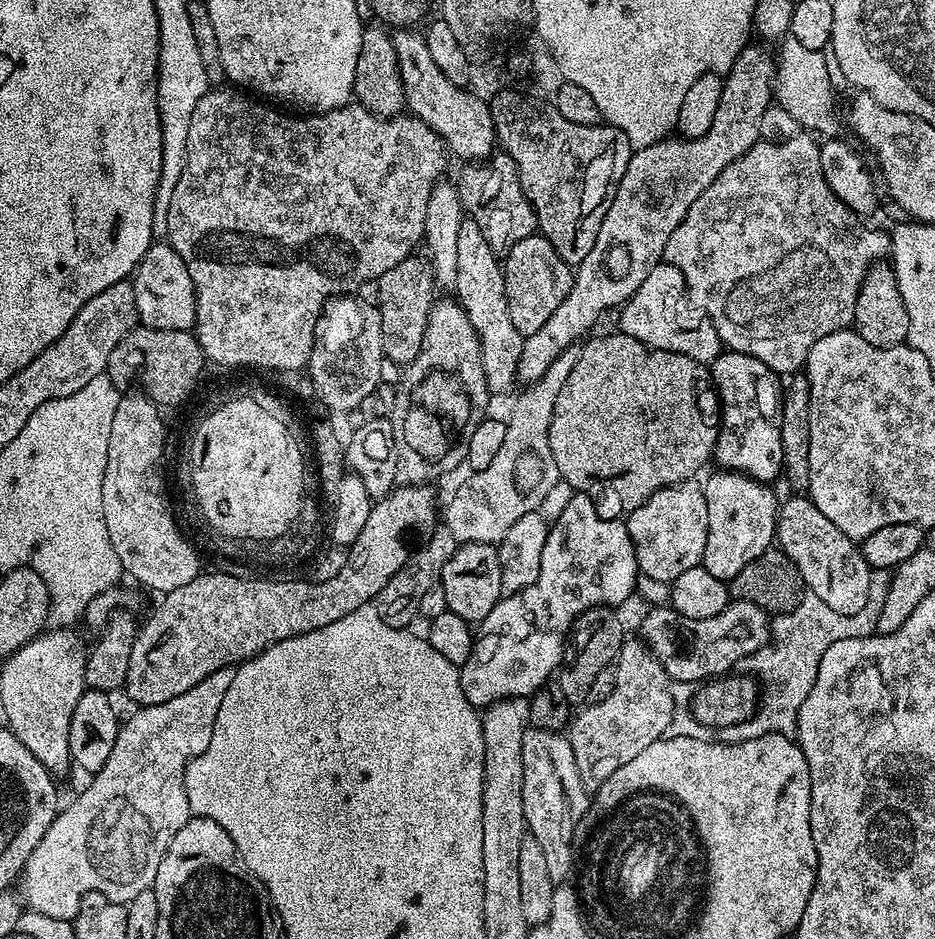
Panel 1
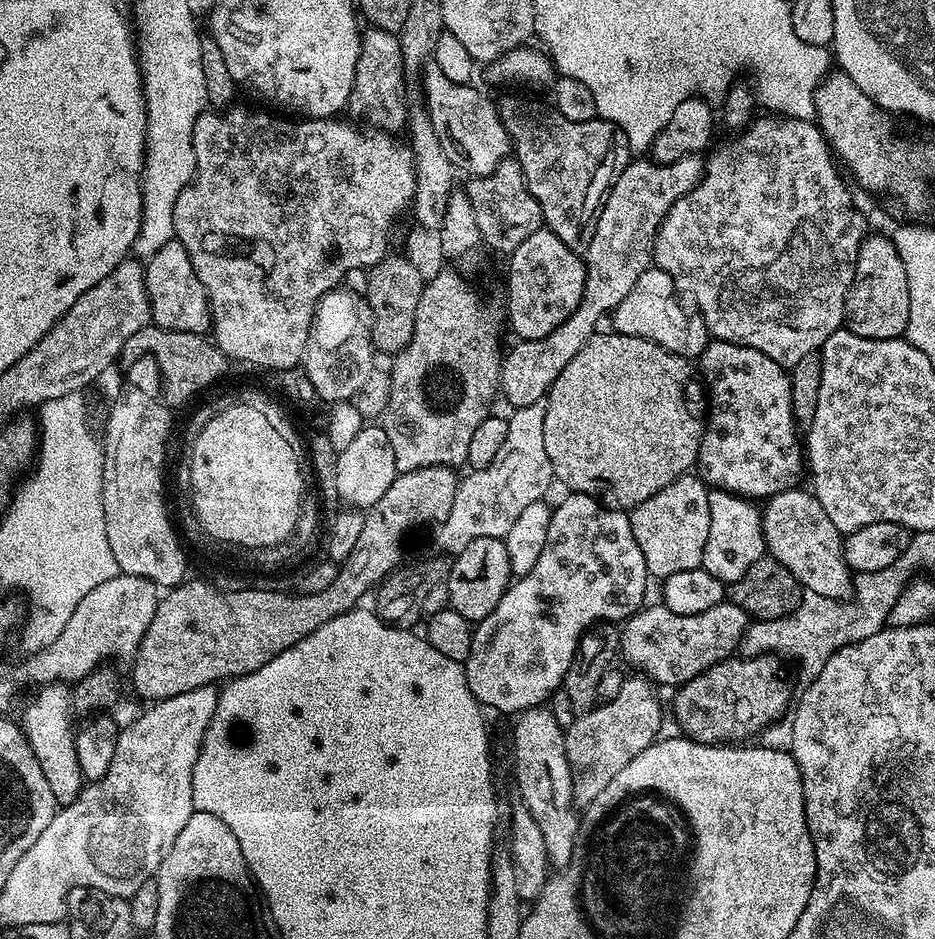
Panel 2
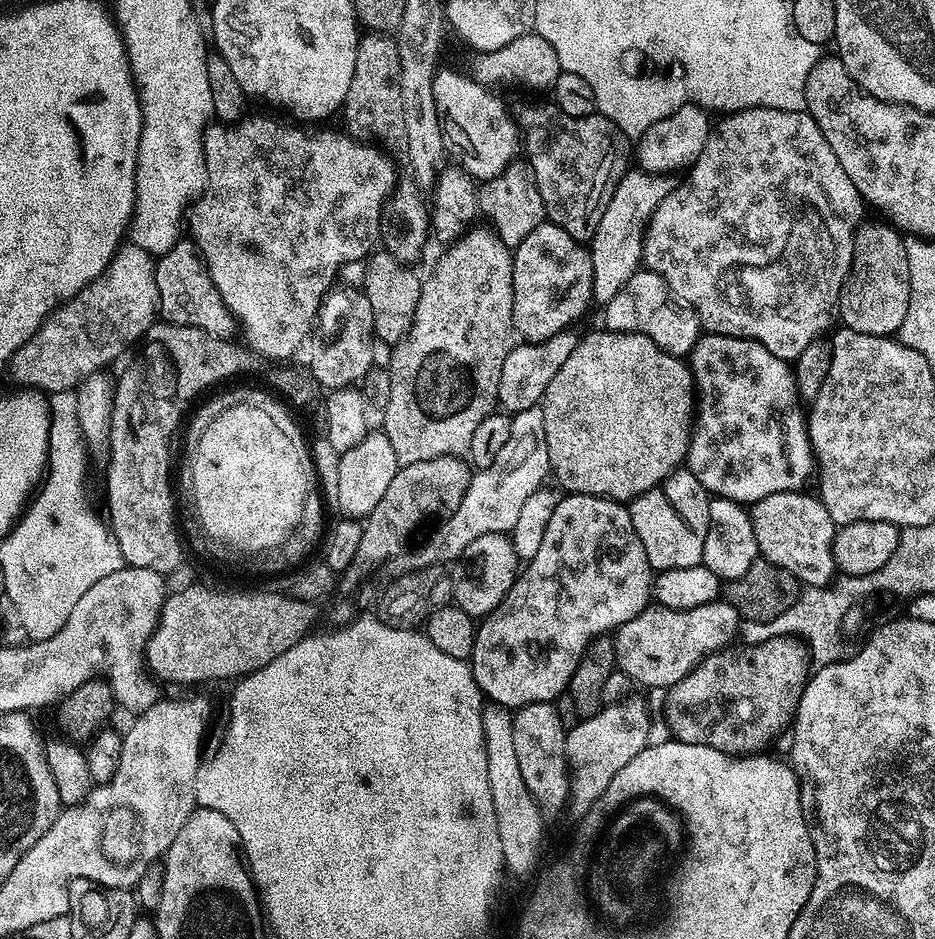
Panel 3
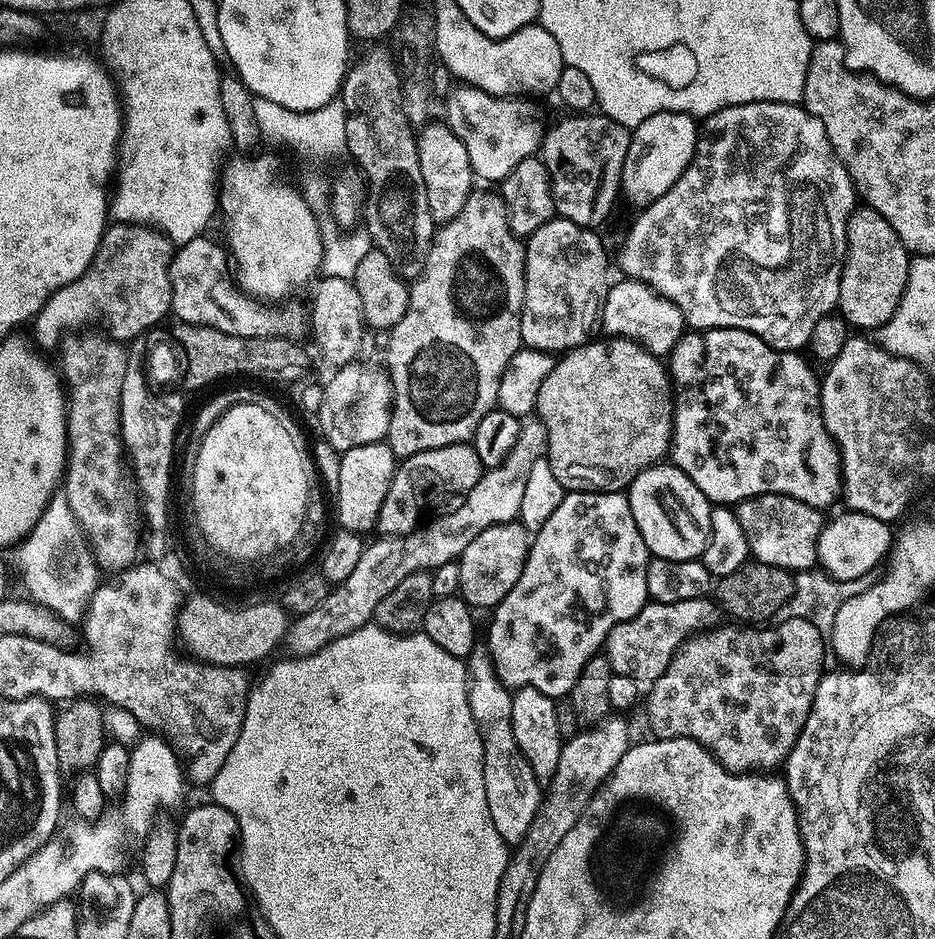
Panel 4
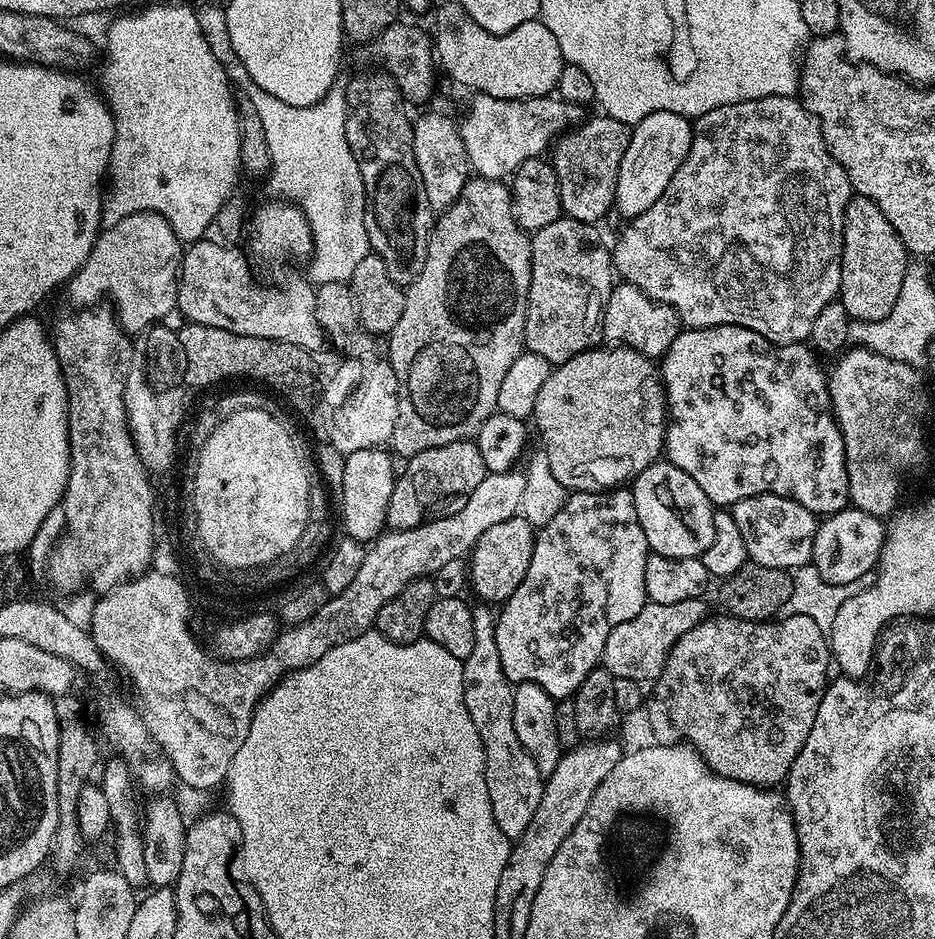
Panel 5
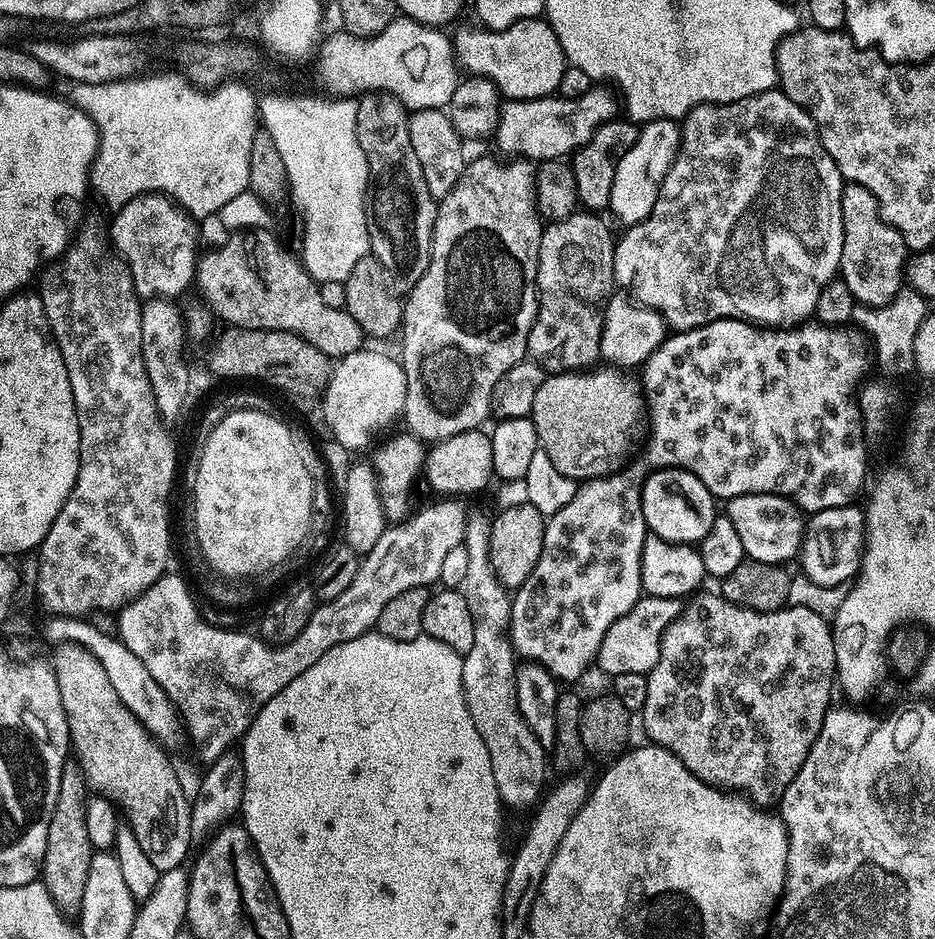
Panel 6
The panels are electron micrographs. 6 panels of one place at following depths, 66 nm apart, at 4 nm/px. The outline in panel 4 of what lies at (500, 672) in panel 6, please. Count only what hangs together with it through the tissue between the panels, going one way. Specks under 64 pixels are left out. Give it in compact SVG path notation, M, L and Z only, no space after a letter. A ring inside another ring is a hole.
M476 647L472 655L467 657L466 663L470 710L480 727L482 738L486 802L490 806L490 818L494 818L494 826L498 829L498 834L502 834L504 843L517 846L538 814L542 803L542 784L530 770L526 758L522 758L518 742L514 742L514 726L510 718L512 692L497 679L487 647Z

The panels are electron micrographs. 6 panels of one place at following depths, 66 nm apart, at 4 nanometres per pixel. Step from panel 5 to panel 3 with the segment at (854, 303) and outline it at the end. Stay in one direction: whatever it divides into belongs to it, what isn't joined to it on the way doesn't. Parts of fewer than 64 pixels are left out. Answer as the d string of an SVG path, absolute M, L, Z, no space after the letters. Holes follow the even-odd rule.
M870 220L856 230L852 268L840 292L838 320L843 327L858 330L858 334L895 337L902 322L906 322L906 310L910 310L910 266L904 249L905 237L887 222Z

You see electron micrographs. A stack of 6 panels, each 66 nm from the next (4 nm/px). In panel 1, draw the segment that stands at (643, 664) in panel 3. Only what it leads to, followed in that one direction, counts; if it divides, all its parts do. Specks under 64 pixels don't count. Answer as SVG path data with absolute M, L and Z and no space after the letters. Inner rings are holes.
M732 600L714 618L686 618L671 606L649 607L639 635L664 668L669 681L692 686L731 673L740 659L753 655L770 640L770 616L754 602Z

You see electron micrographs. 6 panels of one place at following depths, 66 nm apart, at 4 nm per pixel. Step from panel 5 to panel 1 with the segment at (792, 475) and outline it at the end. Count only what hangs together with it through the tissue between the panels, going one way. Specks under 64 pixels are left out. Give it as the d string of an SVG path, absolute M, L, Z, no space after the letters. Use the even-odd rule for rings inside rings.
M721 351L719 358L710 365L712 382L716 385L716 395L720 397L720 433L716 439L714 460L721 469L739 472L755 480L772 482L784 471L784 454L782 450L782 384L781 377L766 362L758 362L750 354Z

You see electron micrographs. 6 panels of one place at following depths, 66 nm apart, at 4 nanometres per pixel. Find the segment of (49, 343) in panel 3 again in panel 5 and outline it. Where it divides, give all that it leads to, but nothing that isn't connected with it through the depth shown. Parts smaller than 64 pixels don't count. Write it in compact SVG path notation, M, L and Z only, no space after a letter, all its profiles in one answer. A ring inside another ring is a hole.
M139 212L122 218L114 226L104 228L99 233L82 268L68 281L66 291L73 309L91 308L99 305L103 296L109 296L111 307L116 313L120 327L129 334L143 333L157 325L174 312L176 308L176 282L180 278L180 261L182 259L182 241L174 234L170 222L157 212Z

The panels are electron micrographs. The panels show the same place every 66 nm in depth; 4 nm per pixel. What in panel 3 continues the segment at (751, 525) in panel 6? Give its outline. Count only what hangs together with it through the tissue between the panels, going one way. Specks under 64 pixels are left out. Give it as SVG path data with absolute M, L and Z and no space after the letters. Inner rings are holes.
M803 491L770 494L751 505L757 553L763 559L790 570L801 585L822 587L833 583L838 569L832 553L832 540L838 525L830 518L826 506L815 495L804 496Z

